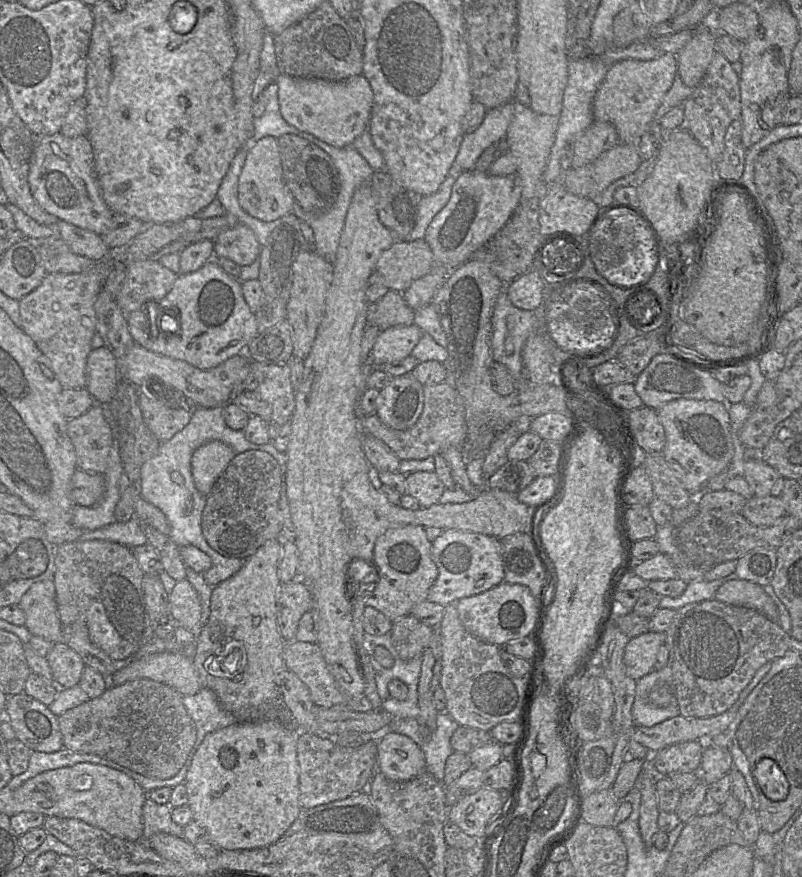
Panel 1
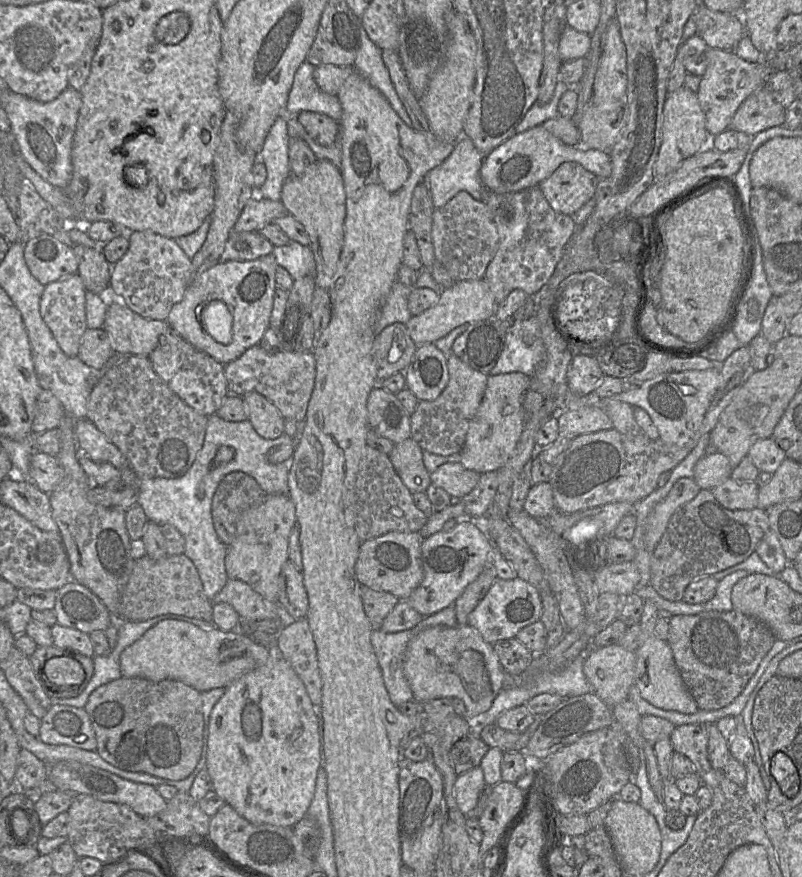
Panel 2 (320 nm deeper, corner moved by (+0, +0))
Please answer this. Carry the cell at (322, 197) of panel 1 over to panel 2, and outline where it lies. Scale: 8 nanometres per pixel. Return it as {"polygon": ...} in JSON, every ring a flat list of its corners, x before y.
{"polygon":[[303,111,296,116,296,119,320,146,330,147,339,139,339,123,327,115]]}

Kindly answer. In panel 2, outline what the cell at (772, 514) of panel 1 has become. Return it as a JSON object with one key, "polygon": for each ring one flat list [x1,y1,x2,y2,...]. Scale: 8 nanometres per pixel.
{"polygon":[[731,477,711,489,714,497,731,510,751,510,757,508,758,482,737,482]]}

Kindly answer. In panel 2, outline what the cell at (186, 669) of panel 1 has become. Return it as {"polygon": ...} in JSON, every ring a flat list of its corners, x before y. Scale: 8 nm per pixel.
{"polygon":[[178,620,161,621,120,654,122,677,140,677,153,682,177,680,199,692,225,688,244,674,264,665,269,649,241,632,205,631]]}

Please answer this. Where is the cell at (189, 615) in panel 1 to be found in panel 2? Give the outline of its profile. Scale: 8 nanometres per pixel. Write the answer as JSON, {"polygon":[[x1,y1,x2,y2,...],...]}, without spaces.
{"polygon":[[228,578,211,602,231,605,242,621,274,619,280,621,282,629,295,621,278,601,265,599,247,583,237,579]]}

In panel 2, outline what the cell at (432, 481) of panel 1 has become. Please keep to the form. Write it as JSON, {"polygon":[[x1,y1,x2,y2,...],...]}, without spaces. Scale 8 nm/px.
{"polygon":[[461,462,444,463,430,474,431,483,444,489,451,497,462,499,478,484,481,474,465,468]]}

